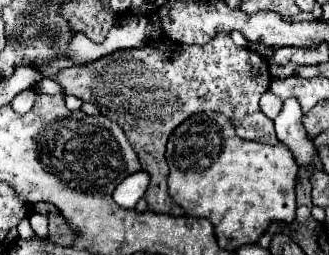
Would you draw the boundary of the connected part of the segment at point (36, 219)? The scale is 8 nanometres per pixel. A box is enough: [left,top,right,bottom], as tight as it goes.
[29,212,48,239]

